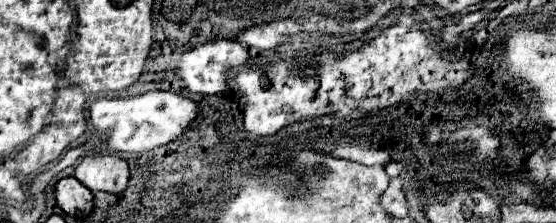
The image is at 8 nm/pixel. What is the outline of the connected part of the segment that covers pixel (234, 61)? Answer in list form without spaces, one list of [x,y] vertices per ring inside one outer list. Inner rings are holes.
[[[221,39],[221,41],[209,41],[205,45],[199,45],[195,49],[181,53],[181,67],[175,71],[175,75],[179,75],[185,81],[185,87],[189,91],[205,93],[205,95],[219,95],[229,89],[227,71],[233,67],[249,65],[249,63],[251,63],[251,55],[245,47],[241,47],[237,41]]]

